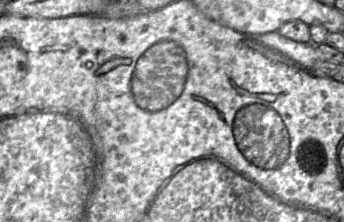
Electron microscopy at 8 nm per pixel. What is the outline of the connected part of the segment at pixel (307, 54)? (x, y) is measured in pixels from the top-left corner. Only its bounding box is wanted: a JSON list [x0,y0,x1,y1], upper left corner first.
[251,31,318,68]

